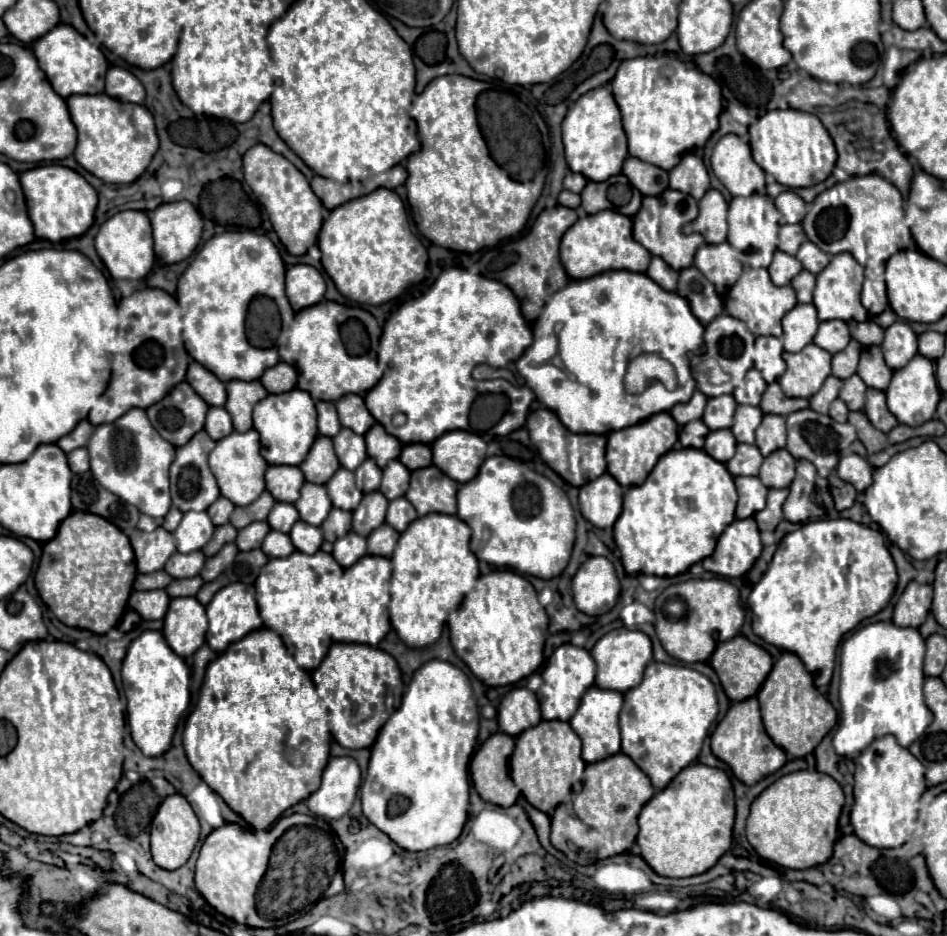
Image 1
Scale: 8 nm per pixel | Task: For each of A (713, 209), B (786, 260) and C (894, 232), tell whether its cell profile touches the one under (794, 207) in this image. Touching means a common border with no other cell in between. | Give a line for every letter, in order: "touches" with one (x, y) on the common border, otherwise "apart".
A: apart
B: apart
C: touches (805, 214)

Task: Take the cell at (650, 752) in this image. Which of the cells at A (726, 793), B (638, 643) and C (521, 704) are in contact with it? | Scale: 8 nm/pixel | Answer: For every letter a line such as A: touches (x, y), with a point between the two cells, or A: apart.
A: touches (676, 775)
B: touches (641, 678)
C: apart

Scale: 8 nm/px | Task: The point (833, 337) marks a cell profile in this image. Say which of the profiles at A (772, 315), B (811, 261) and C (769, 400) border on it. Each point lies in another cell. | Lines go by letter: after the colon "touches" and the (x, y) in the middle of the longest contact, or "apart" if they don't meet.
A: apart
B: apart
C: apart

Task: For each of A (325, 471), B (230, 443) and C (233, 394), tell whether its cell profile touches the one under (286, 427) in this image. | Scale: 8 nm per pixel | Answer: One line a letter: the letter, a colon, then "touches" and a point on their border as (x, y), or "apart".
A: touches (309, 449)
B: touches (260, 445)
C: touches (254, 407)

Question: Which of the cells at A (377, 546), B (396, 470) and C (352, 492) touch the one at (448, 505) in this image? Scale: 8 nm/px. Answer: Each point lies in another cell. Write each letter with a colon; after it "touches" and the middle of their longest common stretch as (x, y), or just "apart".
A: apart
B: touches (409, 484)
C: apart

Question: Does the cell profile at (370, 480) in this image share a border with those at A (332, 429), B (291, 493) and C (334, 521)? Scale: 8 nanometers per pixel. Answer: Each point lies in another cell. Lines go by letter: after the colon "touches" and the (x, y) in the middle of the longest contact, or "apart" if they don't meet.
A: apart
B: apart
C: apart

